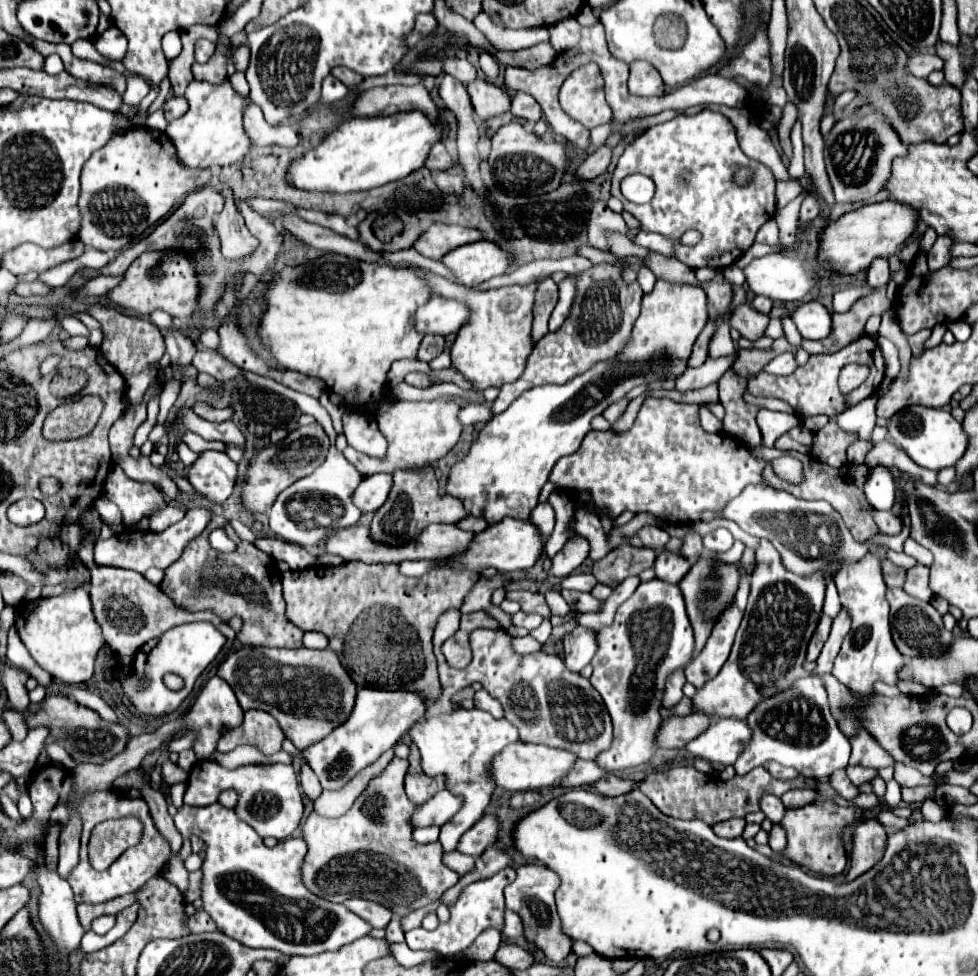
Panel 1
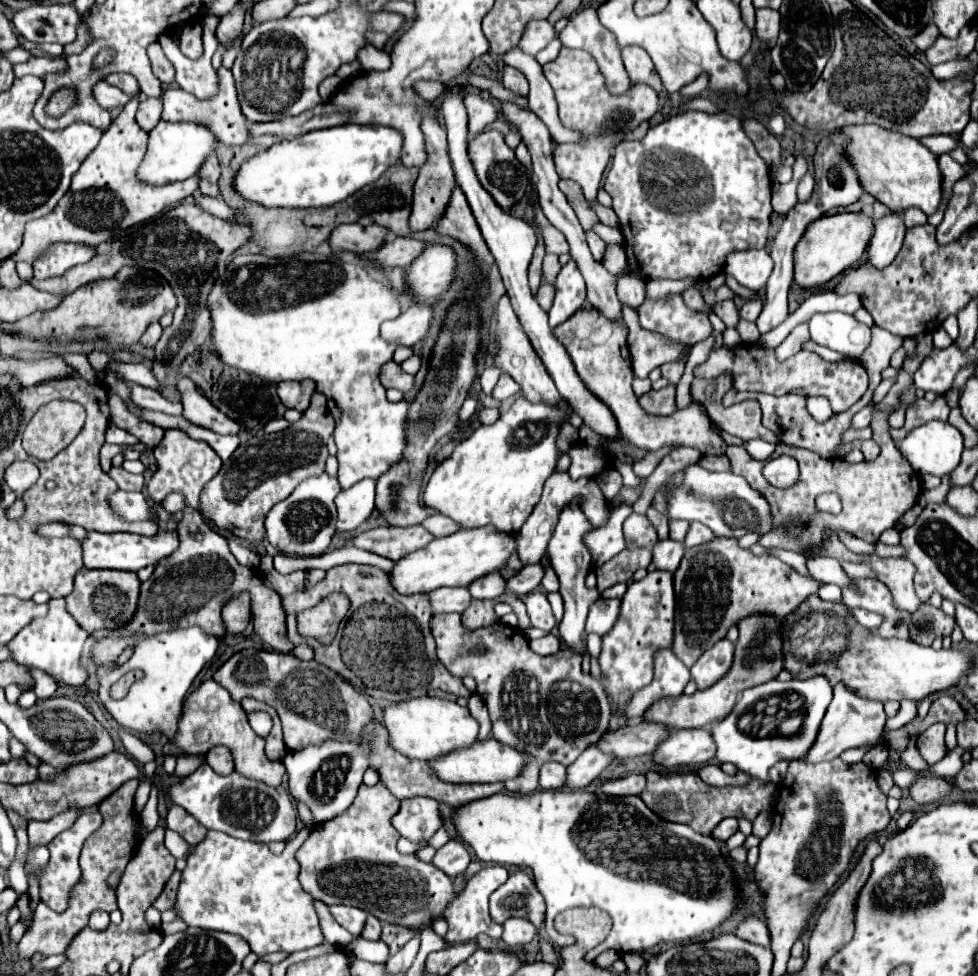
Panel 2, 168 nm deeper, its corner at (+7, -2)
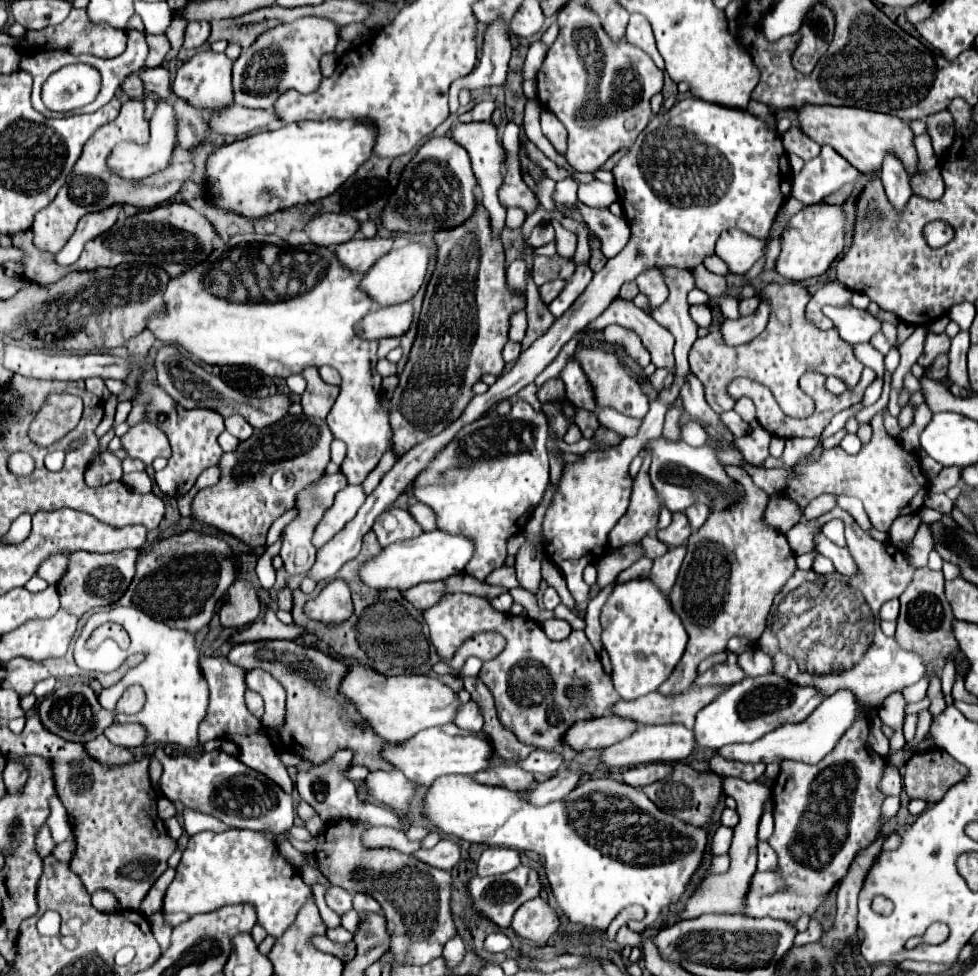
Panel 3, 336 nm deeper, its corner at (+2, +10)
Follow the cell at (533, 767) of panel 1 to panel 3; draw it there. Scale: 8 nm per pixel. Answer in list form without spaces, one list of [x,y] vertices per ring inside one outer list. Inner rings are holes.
[[[455,724],[427,728],[405,742],[385,742],[381,756],[417,786],[429,786],[435,778],[445,774],[475,774],[479,770],[485,770],[493,756],[493,746],[489,744],[489,738],[483,732],[467,732],[465,736],[461,734],[465,734],[465,730],[457,728]]]

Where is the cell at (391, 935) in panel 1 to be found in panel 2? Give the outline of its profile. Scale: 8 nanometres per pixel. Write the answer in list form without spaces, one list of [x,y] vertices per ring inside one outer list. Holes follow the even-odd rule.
[[[368,916],[368,924],[366,924],[364,932],[362,932],[362,938],[380,940],[380,934],[382,934],[382,922],[376,916]]]

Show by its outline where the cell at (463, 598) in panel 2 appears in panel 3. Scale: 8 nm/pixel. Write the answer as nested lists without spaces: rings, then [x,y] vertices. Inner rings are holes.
[[[441,580],[439,582],[433,582],[433,584],[417,584],[413,588],[407,588],[401,594],[417,610],[425,610],[425,608],[437,604],[437,600],[441,600],[441,596],[445,594],[445,584]]]

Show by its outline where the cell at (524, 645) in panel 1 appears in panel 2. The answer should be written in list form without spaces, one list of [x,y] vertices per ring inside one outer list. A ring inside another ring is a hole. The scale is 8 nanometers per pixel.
[[[548,634],[544,638],[538,638],[538,640],[530,640],[530,650],[540,654],[540,656],[546,656],[546,654],[554,654],[560,650],[560,640],[554,636],[554,634]]]

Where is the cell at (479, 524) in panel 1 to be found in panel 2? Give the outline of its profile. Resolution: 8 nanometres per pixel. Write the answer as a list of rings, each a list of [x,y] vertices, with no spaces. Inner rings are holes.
[[[436,514],[436,516],[430,516],[428,520],[424,520],[424,528],[428,532],[432,532],[436,538],[442,538],[442,536],[450,536],[454,534],[456,530],[460,530],[460,526],[448,518],[448,516],[442,516],[442,514]]]

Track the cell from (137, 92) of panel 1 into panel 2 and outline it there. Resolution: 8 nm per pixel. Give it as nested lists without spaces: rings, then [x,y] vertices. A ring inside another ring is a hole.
[[[132,98],[124,110],[114,118],[112,126],[102,134],[100,144],[92,150],[92,154],[84,160],[80,170],[72,176],[72,186],[56,206],[56,212],[40,220],[32,220],[26,224],[26,234],[20,250],[12,256],[16,262],[24,260],[32,264],[32,260],[54,242],[74,242],[90,248],[98,248],[104,242],[110,242],[120,230],[132,228],[134,224],[146,222],[160,214],[166,208],[176,206],[184,198],[192,196],[198,188],[194,180],[174,182],[166,186],[154,186],[142,182],[136,176],[138,166],[144,160],[148,150],[148,132],[144,132],[136,124],[138,98]]]

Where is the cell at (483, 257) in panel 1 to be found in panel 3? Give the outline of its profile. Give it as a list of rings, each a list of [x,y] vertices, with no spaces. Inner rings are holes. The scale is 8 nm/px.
[[[407,244],[401,248],[393,248],[363,274],[359,288],[379,306],[393,306],[407,302],[417,294],[421,282],[425,280],[427,264],[429,264],[429,252],[421,244]]]

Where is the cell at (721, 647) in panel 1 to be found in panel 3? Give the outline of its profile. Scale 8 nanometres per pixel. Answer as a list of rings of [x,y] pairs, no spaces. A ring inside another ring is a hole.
[[[729,652],[729,658],[723,664],[711,668],[703,676],[697,676],[695,684],[697,686],[733,686],[733,684],[741,682],[743,678],[745,678],[745,674],[737,666],[737,654]]]

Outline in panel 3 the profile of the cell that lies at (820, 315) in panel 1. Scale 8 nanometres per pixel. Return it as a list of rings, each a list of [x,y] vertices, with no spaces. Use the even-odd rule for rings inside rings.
[[[825,308],[825,314],[835,322],[841,338],[849,344],[869,342],[877,332],[881,332],[881,322],[859,308]]]

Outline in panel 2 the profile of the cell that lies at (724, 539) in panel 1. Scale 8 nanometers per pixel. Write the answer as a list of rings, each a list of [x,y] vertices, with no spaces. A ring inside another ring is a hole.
[[[690,524],[690,530],[688,530],[688,534],[686,534],[684,544],[686,544],[688,548],[692,548],[692,546],[708,544],[708,542],[712,542],[714,538],[716,538],[716,536],[714,536],[714,532],[712,532],[708,526],[704,526],[704,524]]]

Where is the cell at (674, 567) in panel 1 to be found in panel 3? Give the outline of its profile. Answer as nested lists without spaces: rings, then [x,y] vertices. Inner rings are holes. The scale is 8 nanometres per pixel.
[[[683,512],[673,514],[671,524],[657,532],[657,538],[667,546],[681,546],[687,542],[689,536],[691,536],[691,524]]]

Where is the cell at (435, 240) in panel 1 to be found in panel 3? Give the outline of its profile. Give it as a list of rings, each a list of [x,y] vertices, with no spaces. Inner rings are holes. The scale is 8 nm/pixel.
[[[351,238],[349,242],[343,242],[333,248],[337,254],[337,260],[343,268],[351,272],[367,272],[385,252],[389,252],[393,246],[391,238]]]

